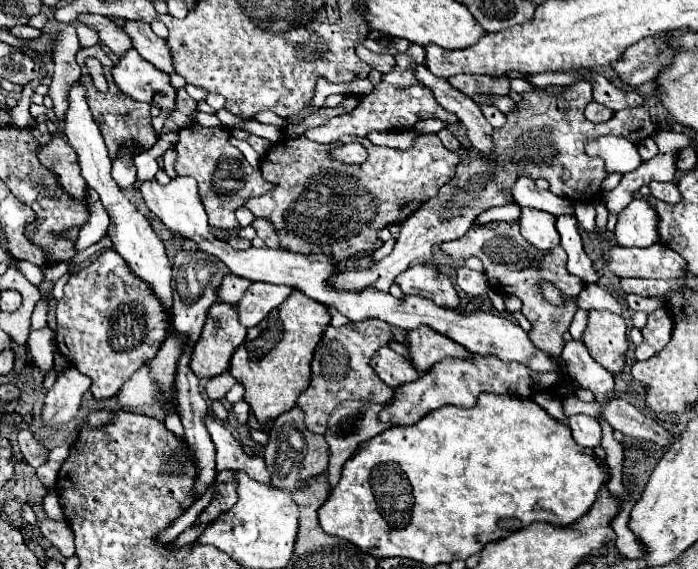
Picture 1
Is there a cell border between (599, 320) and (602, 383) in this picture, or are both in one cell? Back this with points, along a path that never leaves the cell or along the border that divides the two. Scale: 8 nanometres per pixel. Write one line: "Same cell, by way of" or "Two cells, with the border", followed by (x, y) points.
Two cells, with the border (582, 339), (583, 343), (587, 346), (590, 356), (600, 366), (603, 366), (608, 372), (613, 374)

